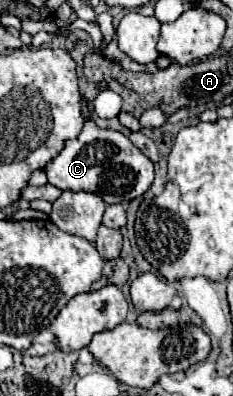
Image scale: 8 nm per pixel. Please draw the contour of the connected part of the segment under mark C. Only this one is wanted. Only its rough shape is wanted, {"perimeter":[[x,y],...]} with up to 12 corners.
{"perimeter":[[89,118],[45,166],[49,184],[129,204],[153,162]]}

